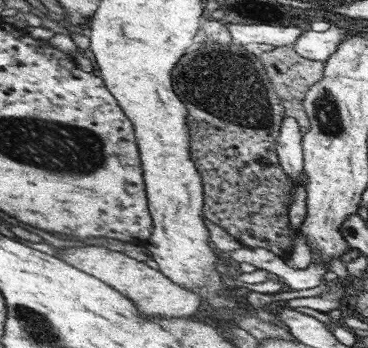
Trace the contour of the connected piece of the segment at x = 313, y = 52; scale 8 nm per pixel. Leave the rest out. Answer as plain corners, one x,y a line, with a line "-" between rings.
333,25
323,32
311,29
304,31
291,47
302,57
325,62
337,50
338,44
346,39
348,32
350,32
349,29
337,25

